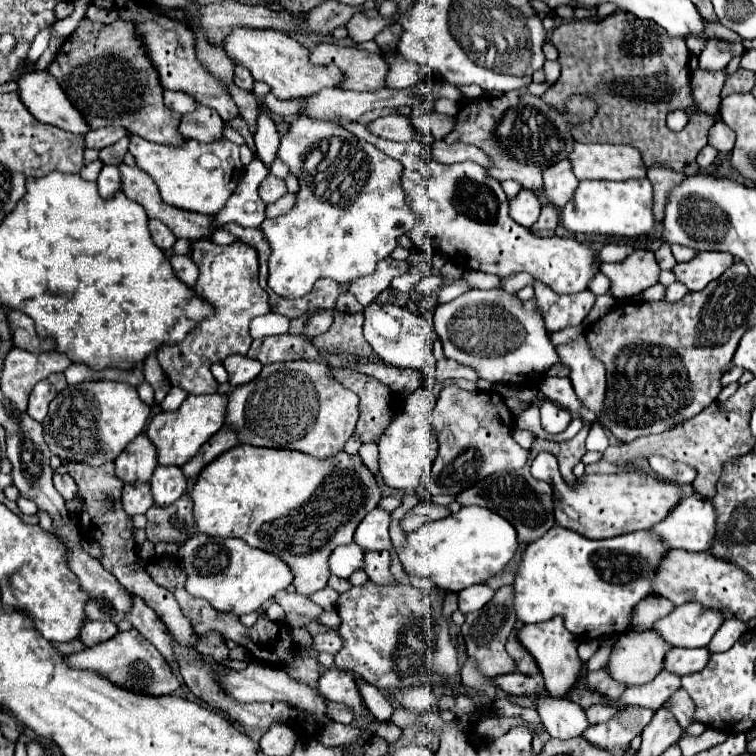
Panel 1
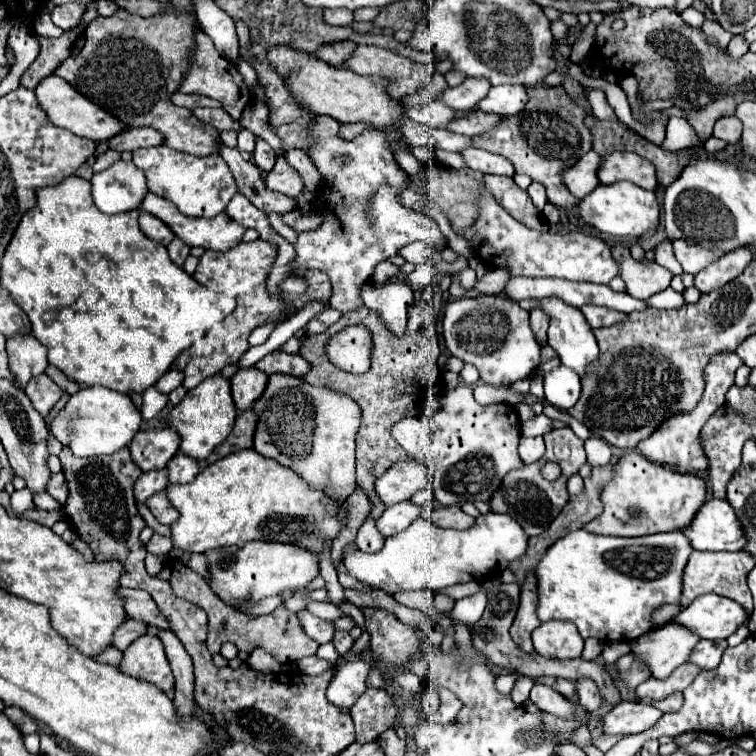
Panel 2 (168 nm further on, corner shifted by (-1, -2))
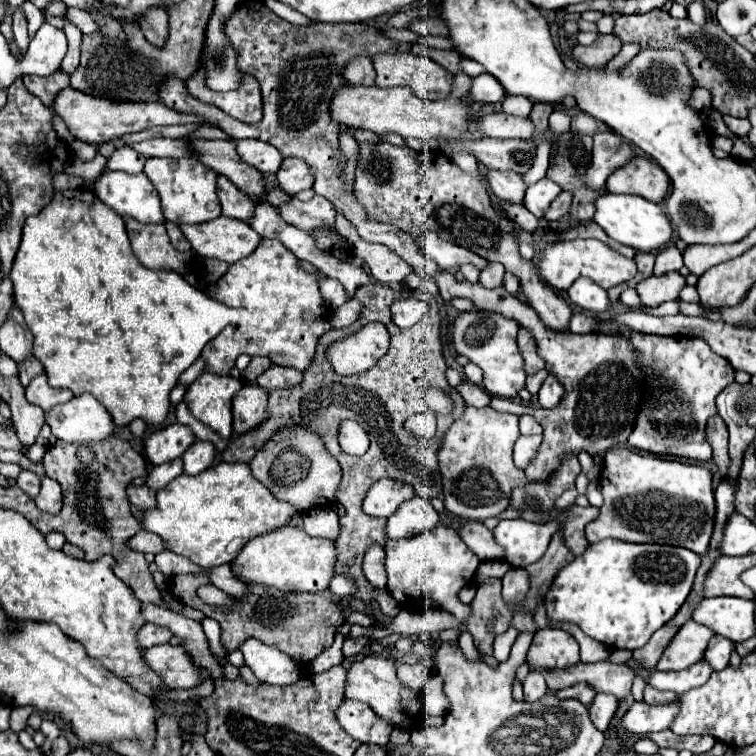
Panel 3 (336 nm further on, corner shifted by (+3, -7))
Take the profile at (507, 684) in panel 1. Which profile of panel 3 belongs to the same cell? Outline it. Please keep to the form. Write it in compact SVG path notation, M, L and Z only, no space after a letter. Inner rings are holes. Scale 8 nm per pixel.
M576 684L576 686L570 686L566 690L556 690L554 696L558 696L558 698L574 698L574 700L588 706L592 702L592 698L594 698L594 690L586 688L586 684Z

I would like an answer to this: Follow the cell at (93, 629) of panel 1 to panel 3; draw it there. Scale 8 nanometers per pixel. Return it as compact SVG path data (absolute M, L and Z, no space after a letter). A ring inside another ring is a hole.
M144 624L138 630L138 644L142 648L150 648L150 646L156 646L156 644L166 644L170 638L172 638L170 632L166 628L158 628L156 624Z

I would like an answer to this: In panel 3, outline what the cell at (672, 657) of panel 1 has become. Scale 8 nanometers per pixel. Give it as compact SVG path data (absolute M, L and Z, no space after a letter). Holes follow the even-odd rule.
M714 636L714 640L710 638L710 644L704 652L704 660L712 666L712 670L722 670L726 668L732 650L734 650L732 640L726 640L724 636Z

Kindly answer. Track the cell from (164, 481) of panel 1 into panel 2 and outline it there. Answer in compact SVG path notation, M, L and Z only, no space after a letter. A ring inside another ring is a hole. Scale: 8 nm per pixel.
M176 453L172 461L168 463L170 483L190 483L200 471L200 465L196 459L190 459L190 455Z

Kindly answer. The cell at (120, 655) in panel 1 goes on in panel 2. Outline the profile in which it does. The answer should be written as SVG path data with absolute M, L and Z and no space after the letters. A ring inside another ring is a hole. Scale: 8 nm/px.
M144 635L136 639L124 651L120 671L144 679L162 691L170 691L174 687L174 677L166 659L166 651L156 635Z

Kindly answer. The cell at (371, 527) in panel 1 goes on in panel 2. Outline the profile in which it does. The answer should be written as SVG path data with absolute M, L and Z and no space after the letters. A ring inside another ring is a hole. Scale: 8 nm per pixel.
M402 501L386 507L384 515L376 521L376 527L384 537L390 537L404 531L418 517L422 517L422 507L412 501Z

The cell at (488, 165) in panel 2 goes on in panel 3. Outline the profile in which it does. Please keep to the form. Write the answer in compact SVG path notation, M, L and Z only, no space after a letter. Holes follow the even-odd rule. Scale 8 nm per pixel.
M488 170L486 180L488 180L490 190L498 198L504 198L504 200L510 200L510 202L522 202L526 186L524 186L520 174L502 172L502 170Z

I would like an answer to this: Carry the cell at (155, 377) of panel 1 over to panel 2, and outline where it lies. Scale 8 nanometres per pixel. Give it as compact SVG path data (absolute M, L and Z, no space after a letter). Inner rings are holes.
M170 369L170 371L156 383L156 387L158 387L158 391L162 391L162 393L170 393L170 391L174 391L176 387L180 387L182 381L184 381L182 373L180 373L178 369Z

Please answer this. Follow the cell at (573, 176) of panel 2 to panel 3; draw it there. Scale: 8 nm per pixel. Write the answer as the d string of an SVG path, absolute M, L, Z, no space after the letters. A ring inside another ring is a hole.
M598 132L594 134L594 150L592 150L592 162L586 168L582 176L582 184L590 190L604 188L606 178L626 164L634 156L634 150L628 142L624 142L614 132Z

